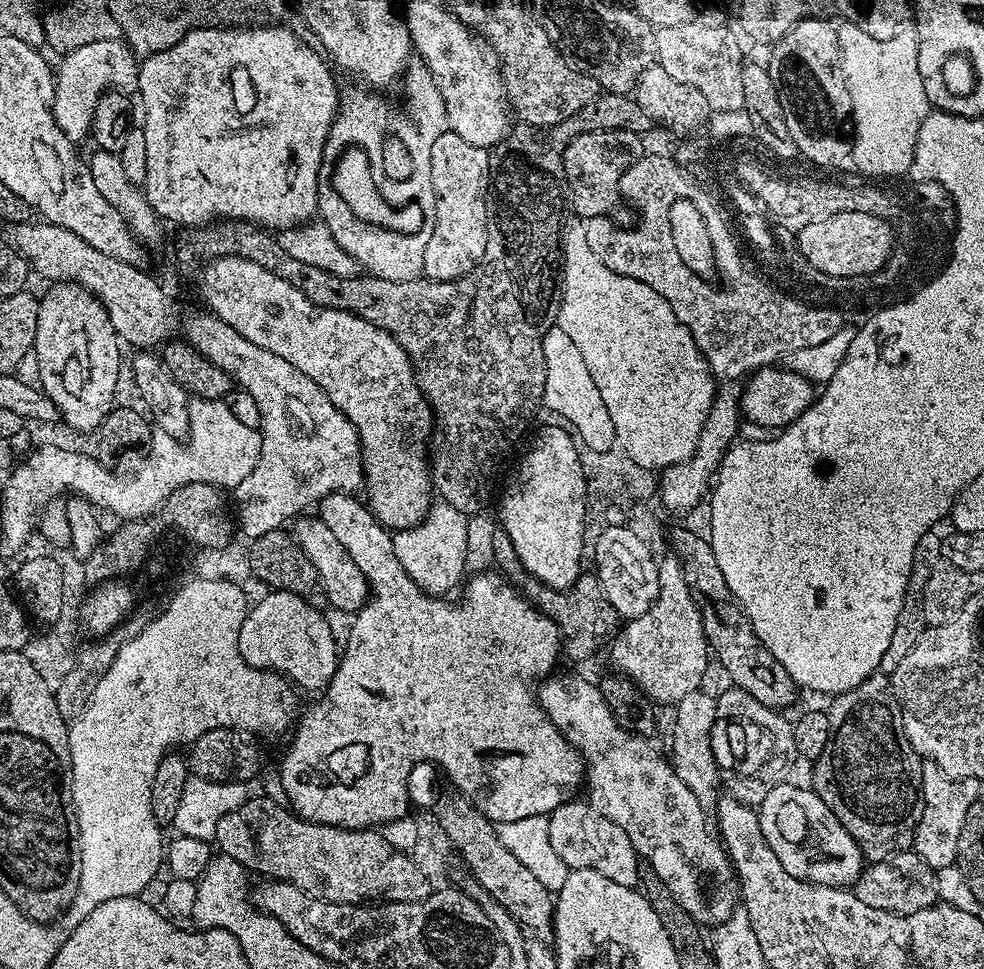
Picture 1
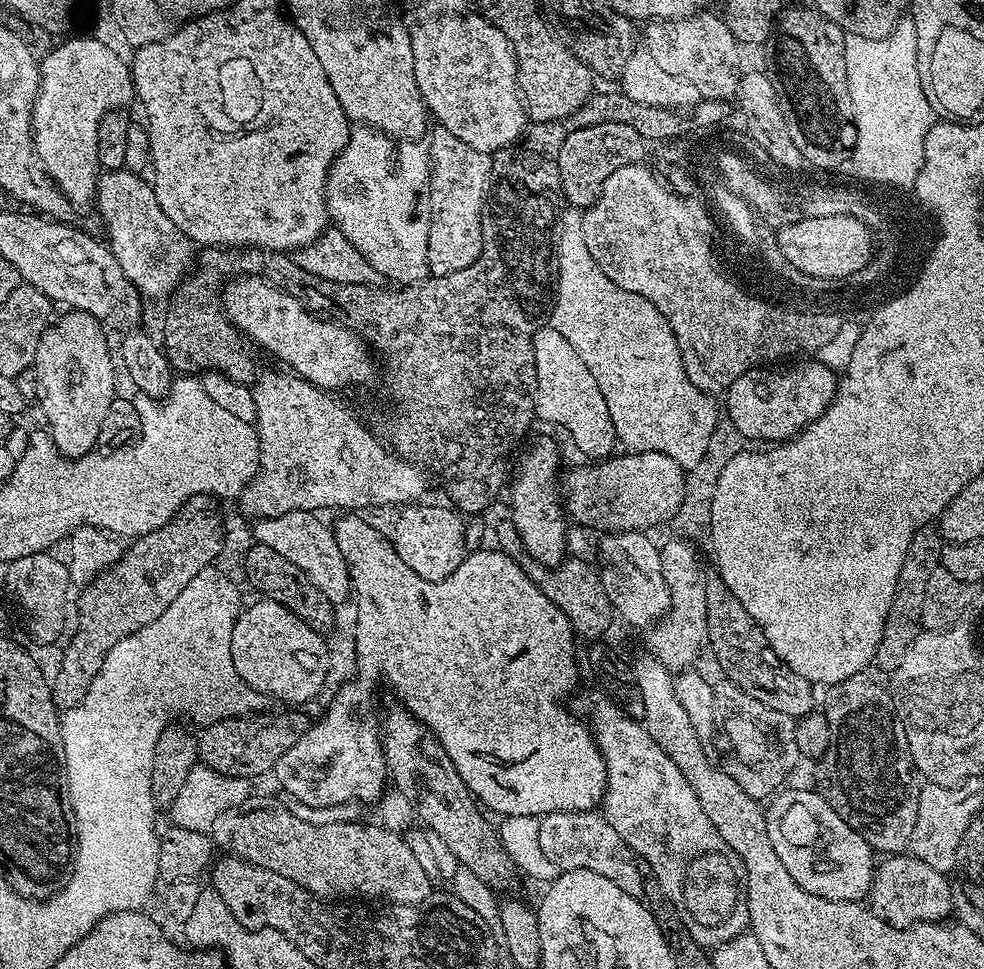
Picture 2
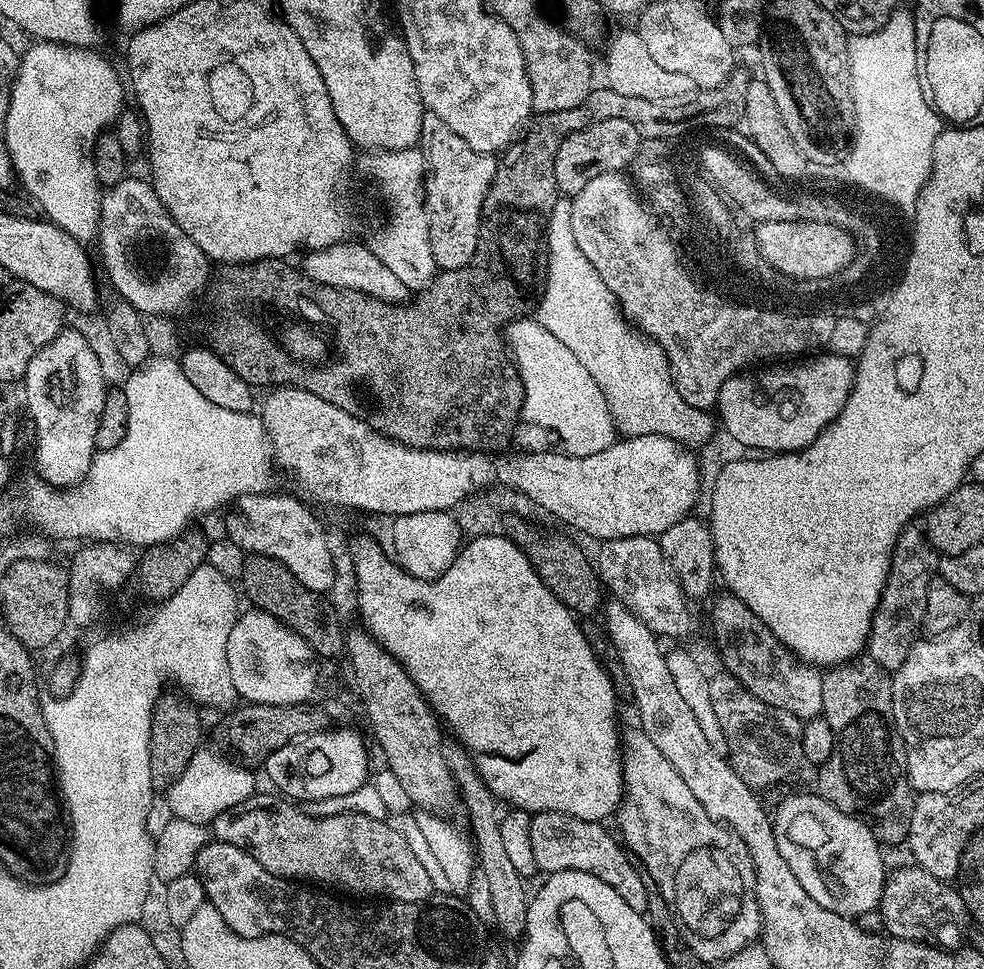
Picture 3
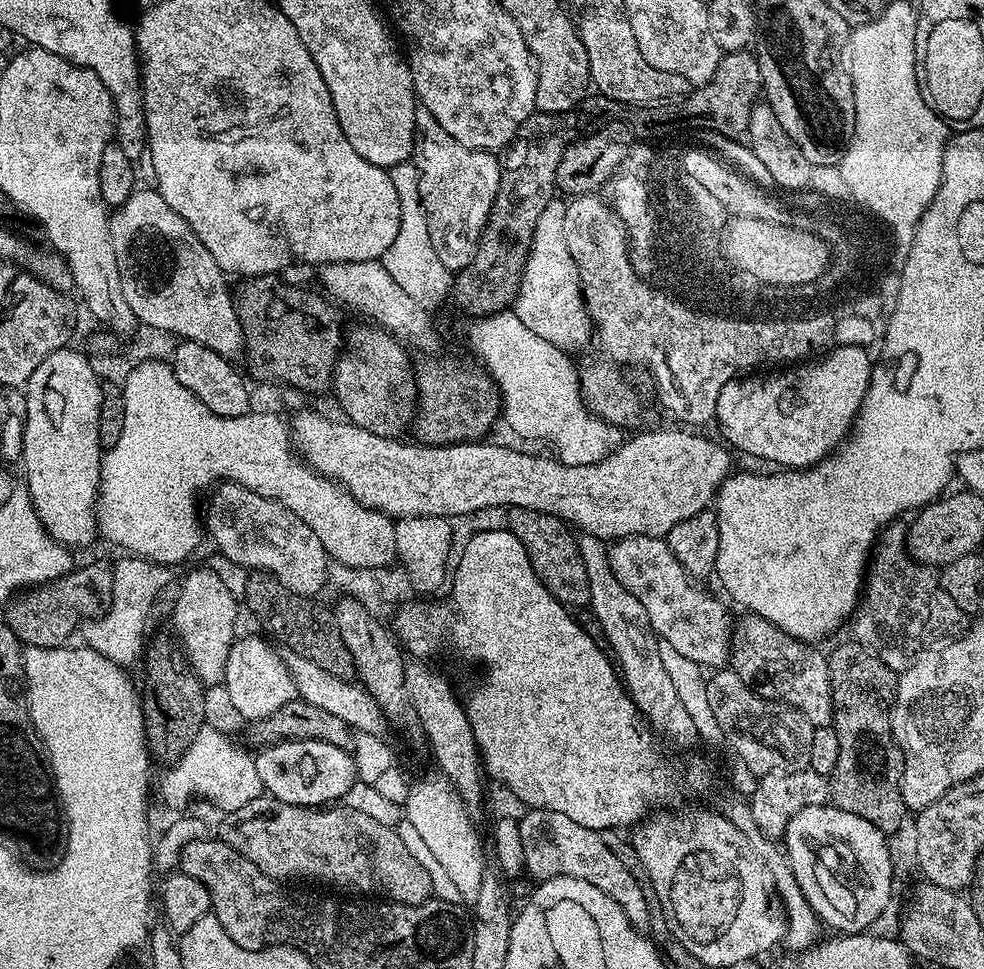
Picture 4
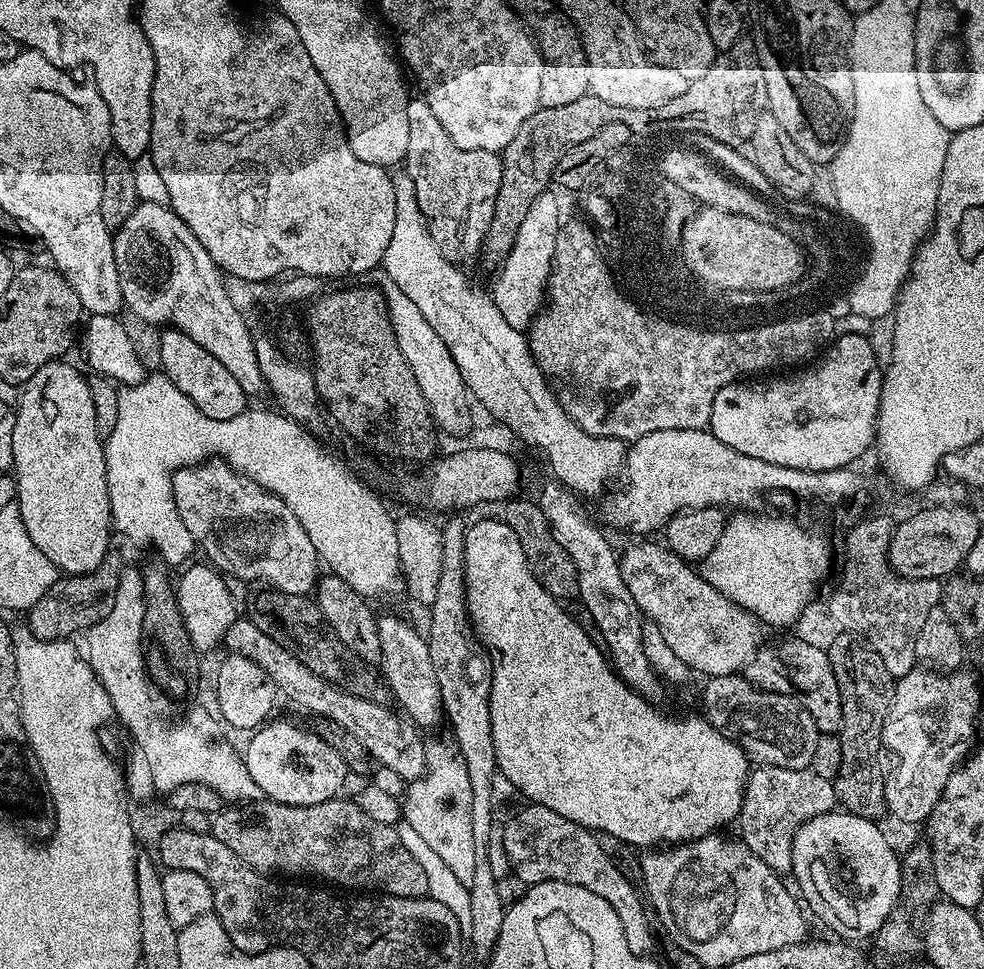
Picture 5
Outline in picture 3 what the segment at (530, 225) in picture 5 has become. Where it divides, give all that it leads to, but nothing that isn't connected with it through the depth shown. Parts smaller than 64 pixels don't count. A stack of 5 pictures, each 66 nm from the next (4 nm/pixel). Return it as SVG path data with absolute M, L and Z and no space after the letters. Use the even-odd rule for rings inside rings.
M560 198L557 199L551 216L548 217L546 229L548 281L545 284L543 281L544 297L540 300L540 309L534 312L535 319L539 320L542 326L546 326L546 330L550 330L550 334L554 334L554 338L558 338L562 346L567 346L574 354L574 358L578 358L578 362L586 366L590 378L598 382L598 390L602 390L606 398L606 406L621 437L665 436L689 449L696 450L696 447L706 443L711 438L712 431L718 428L713 413L690 406L682 399L672 378L672 372L668 369L668 359L665 358L664 351L655 340L629 323L624 313L620 311L620 305L616 303L614 294L610 294L610 290L602 282L598 270L594 270L594 266L586 262L586 254L578 250L578 242L574 242L574 226L570 226L571 213L571 199Z

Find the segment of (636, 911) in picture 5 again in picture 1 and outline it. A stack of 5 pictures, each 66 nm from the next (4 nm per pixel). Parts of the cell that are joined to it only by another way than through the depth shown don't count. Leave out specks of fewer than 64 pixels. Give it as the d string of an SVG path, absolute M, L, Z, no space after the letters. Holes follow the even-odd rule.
M575 799L559 804L548 816L550 846L554 846L558 858L562 858L570 870L598 870L598 874L610 878L610 882L618 882L618 886L636 888L640 883L639 859L630 838L626 838L626 830L622 830L618 822L606 818L606 814L599 812L593 804Z

